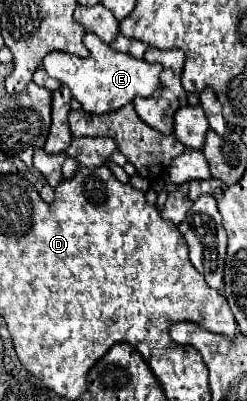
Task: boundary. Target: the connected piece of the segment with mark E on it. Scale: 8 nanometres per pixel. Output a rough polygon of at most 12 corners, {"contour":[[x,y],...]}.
{"contour":[[85,35],[87,59],[49,53],[49,77],[87,113],[153,95],[161,65]]}

